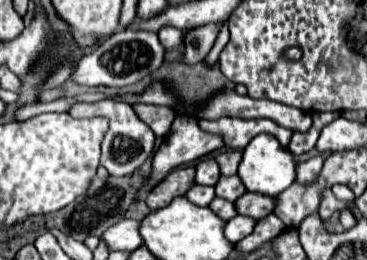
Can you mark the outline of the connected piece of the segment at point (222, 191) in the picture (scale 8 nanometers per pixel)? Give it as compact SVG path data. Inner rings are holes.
M222 176L222 178L216 182L214 190L216 190L216 196L218 196L218 198L230 200L230 202L234 202L236 198L240 198L240 196L246 192L246 188L242 186L242 180L240 180L238 176Z

